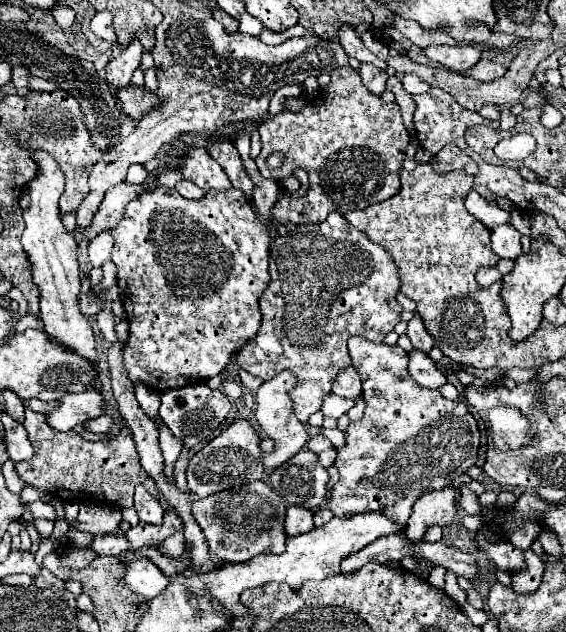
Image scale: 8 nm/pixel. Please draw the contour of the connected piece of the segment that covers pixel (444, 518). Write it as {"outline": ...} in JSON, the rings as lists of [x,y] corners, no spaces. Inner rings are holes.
{"outline":[[[446,486],[436,492],[426,492],[414,504],[404,534],[412,542],[420,542],[426,528],[436,524],[438,526],[452,524],[456,520],[456,512],[458,512],[458,490],[454,486]]]}

